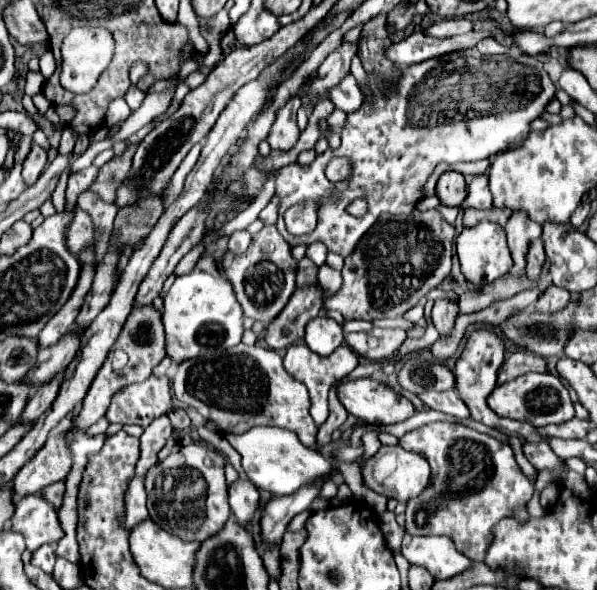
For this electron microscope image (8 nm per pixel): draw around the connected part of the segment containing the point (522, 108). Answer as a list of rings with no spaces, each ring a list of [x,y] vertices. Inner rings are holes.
[[[466,48],[458,52],[450,52],[446,56],[438,56],[434,60],[426,60],[422,64],[406,66],[402,68],[402,80],[398,82],[398,96],[390,96],[390,100],[382,100],[378,96],[378,88],[374,88],[374,76],[368,76],[368,84],[374,92],[374,104],[366,96],[364,106],[358,112],[348,114],[348,122],[340,132],[342,146],[332,152],[328,150],[324,156],[318,156],[310,166],[300,166],[292,164],[282,170],[274,170],[276,174],[276,194],[280,198],[280,210],[278,210],[278,222],[276,228],[284,236],[284,240],[290,246],[296,246],[300,242],[310,244],[314,240],[322,240],[328,250],[340,254],[340,256],[350,256],[350,248],[362,238],[362,234],[374,224],[374,220],[388,212],[388,214],[410,214],[416,206],[416,202],[422,198],[422,186],[426,178],[434,172],[434,168],[442,164],[458,164],[458,162],[476,162],[482,158],[496,156],[500,152],[506,152],[514,146],[520,146],[528,134],[530,134],[530,124],[532,120],[540,118],[542,112],[546,110],[548,102],[556,98],[556,86],[550,80],[548,72],[544,70],[544,64],[536,60],[534,56],[520,54],[520,56],[484,56],[476,48]],[[334,156],[344,156],[352,162],[354,170],[348,178],[340,182],[328,182],[324,170],[326,164]],[[328,192],[338,194],[336,204],[326,204],[320,206],[318,210],[318,224],[314,232],[304,234],[304,236],[292,236],[284,228],[282,214],[286,208],[290,208],[296,202],[302,202],[306,198],[326,198]],[[356,198],[362,198],[368,202],[368,212],[360,218],[352,216],[346,212],[348,204],[354,202]]]

